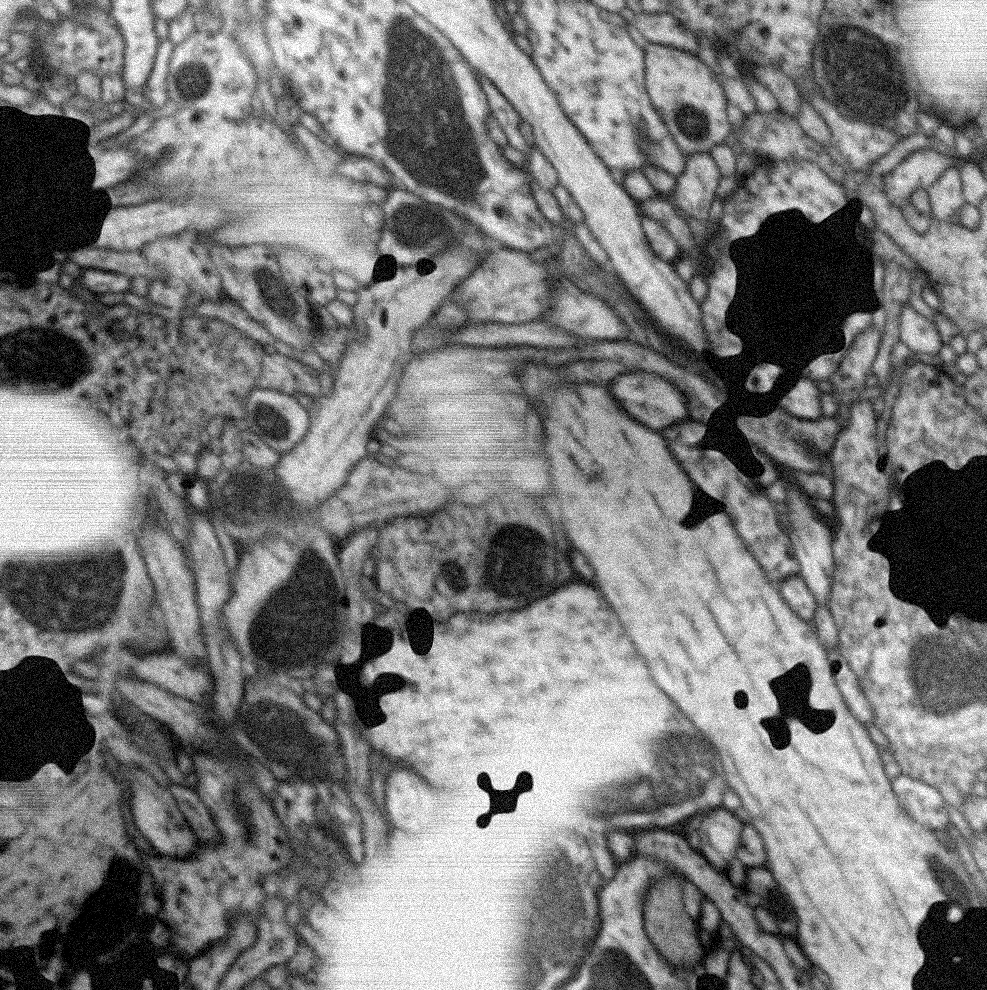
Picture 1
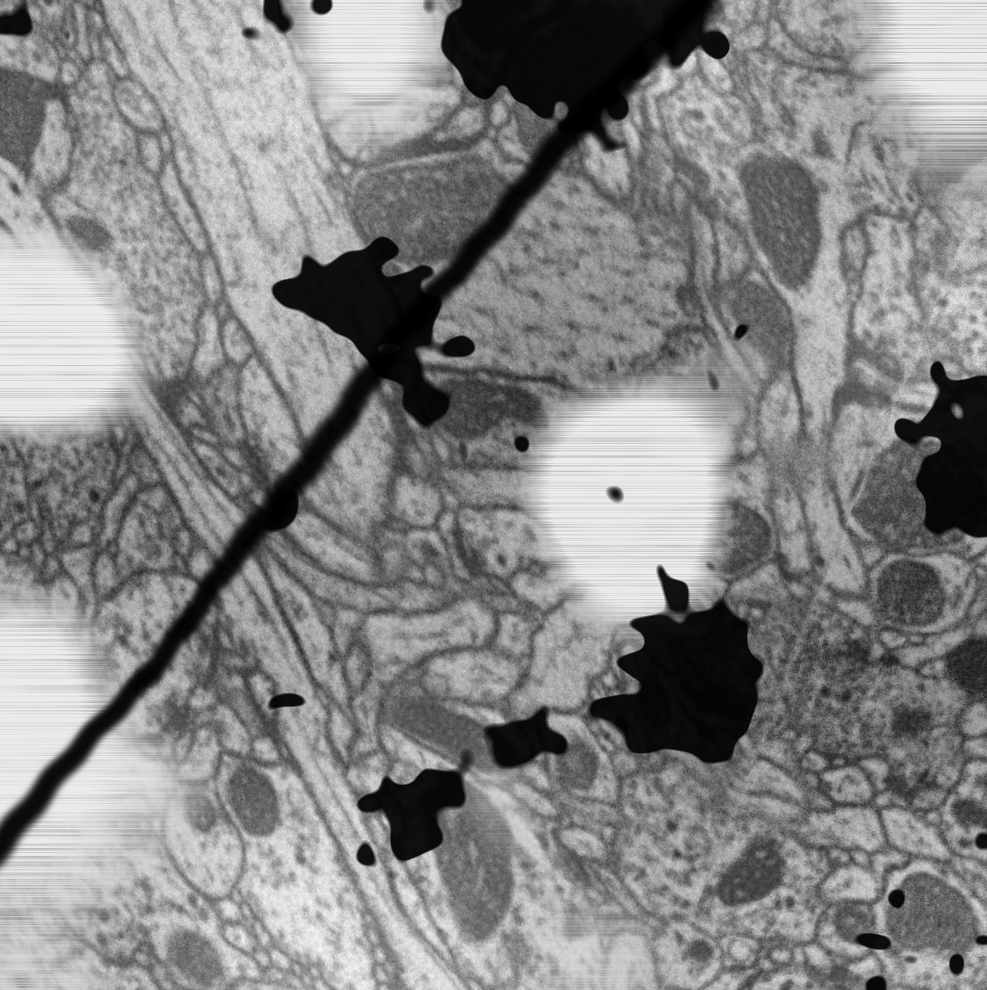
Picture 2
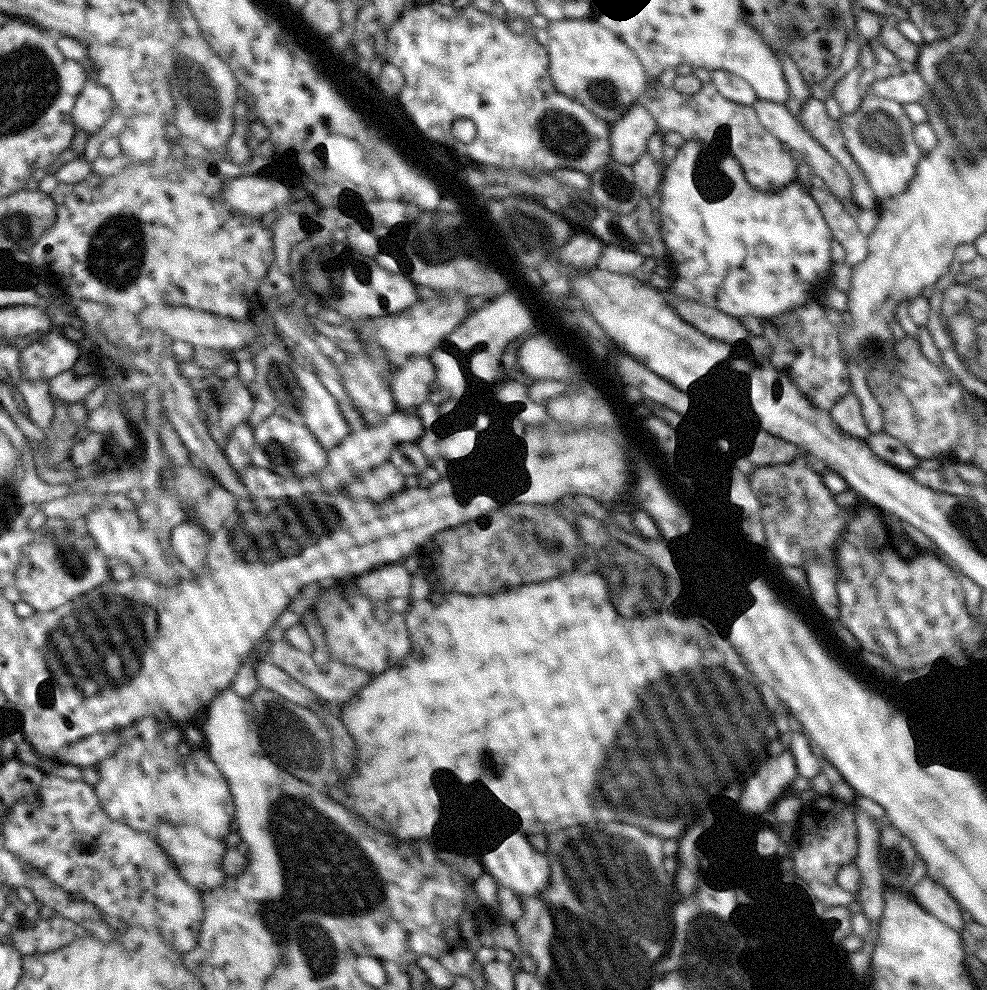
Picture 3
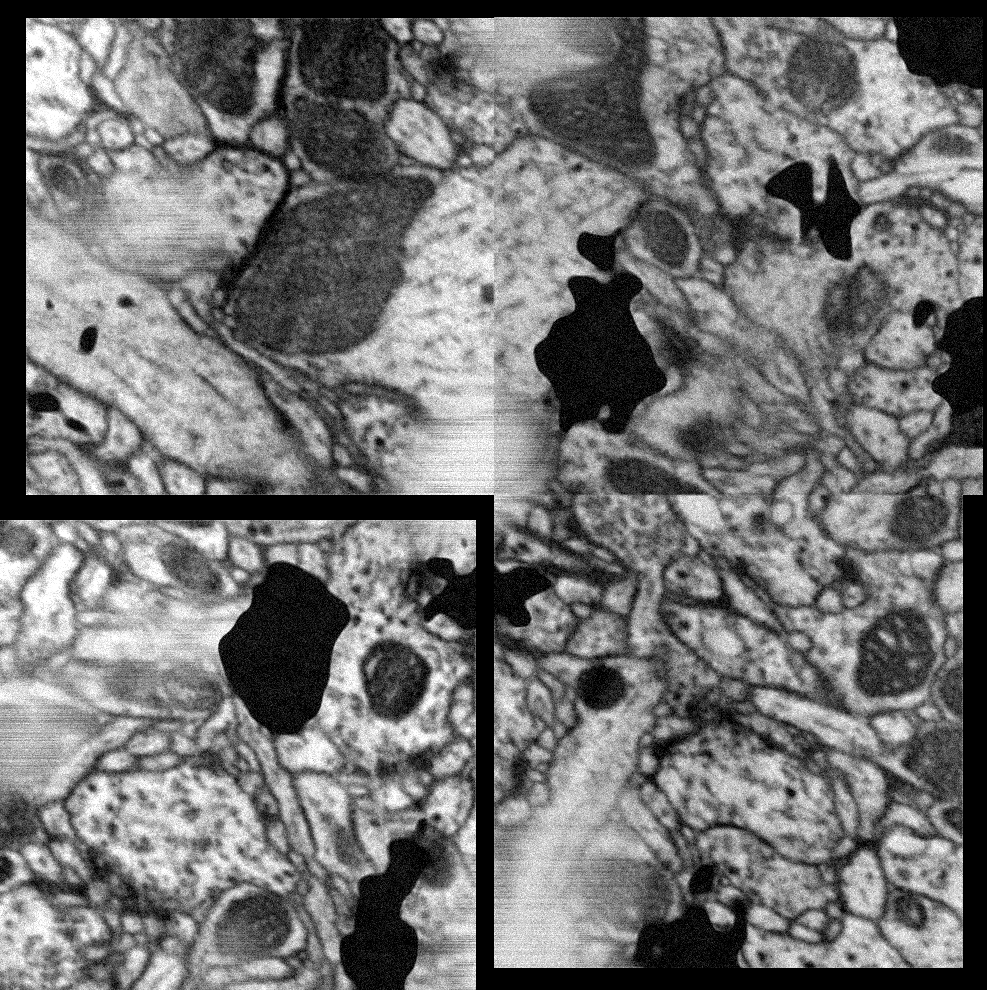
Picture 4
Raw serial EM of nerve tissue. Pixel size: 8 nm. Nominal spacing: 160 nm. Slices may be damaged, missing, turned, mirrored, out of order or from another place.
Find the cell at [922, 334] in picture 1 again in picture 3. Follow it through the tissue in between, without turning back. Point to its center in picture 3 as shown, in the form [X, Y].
[845, 231]

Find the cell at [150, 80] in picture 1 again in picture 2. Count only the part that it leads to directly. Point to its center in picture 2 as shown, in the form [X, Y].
[740, 950]

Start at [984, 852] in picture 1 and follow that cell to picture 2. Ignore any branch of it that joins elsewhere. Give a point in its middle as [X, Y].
[53, 0]

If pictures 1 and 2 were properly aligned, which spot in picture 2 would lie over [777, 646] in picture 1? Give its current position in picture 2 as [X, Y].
[265, 306]

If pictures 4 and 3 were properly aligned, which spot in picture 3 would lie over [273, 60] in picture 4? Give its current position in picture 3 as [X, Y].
[668, 977]

